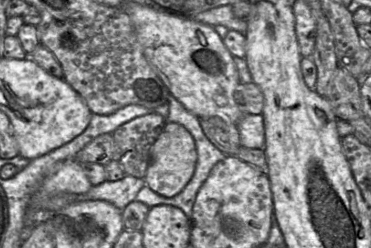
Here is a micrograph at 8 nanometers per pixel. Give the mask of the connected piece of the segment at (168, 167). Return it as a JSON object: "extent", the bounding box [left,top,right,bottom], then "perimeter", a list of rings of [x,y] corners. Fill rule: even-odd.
{"extent":[145,122,198,198],"perimeter":[[[166,122],[151,149],[151,160],[145,175],[146,185],[166,198],[179,194],[195,172],[198,155],[191,133],[181,124]]]}

